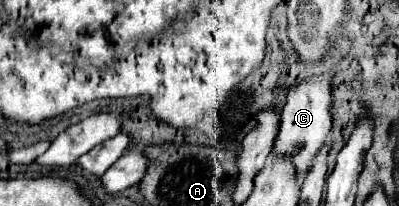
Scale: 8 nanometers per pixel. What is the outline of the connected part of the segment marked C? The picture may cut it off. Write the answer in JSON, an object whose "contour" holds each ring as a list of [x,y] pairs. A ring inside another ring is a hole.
{"contour":[[[313,75],[303,79],[299,85],[295,85],[289,95],[287,101],[281,109],[281,121],[279,121],[279,131],[275,137],[275,145],[273,151],[275,155],[291,155],[293,149],[299,149],[293,155],[293,163],[295,163],[295,175],[297,181],[303,181],[303,175],[309,171],[311,167],[311,159],[313,155],[323,147],[323,143],[329,137],[331,131],[331,77],[329,75]]]}

